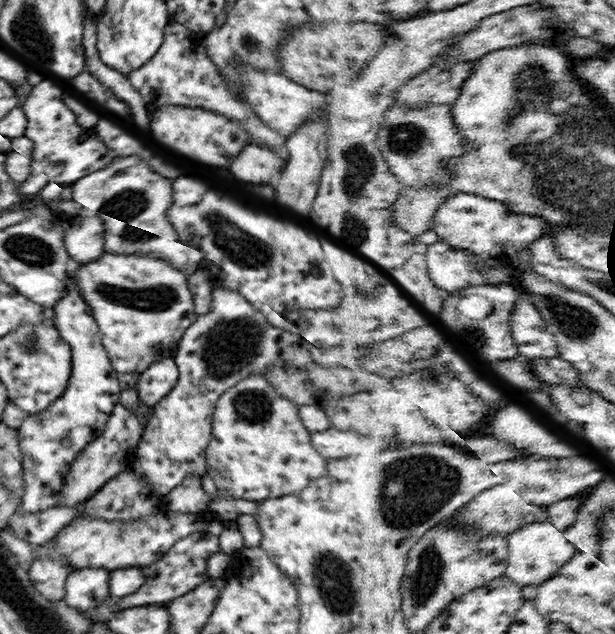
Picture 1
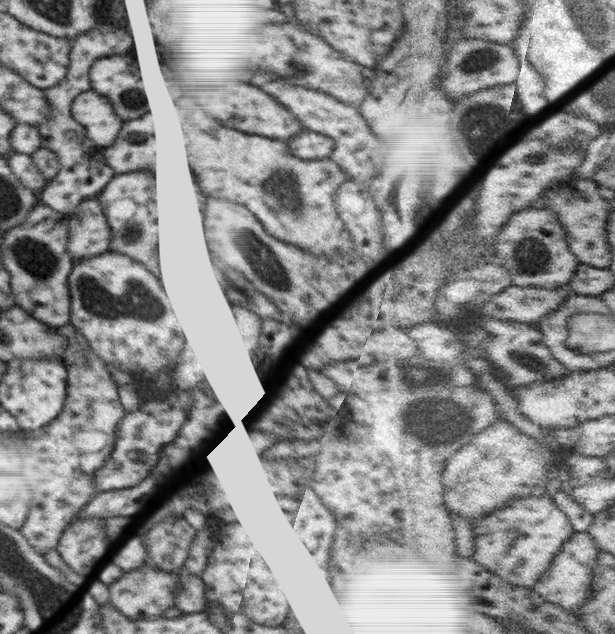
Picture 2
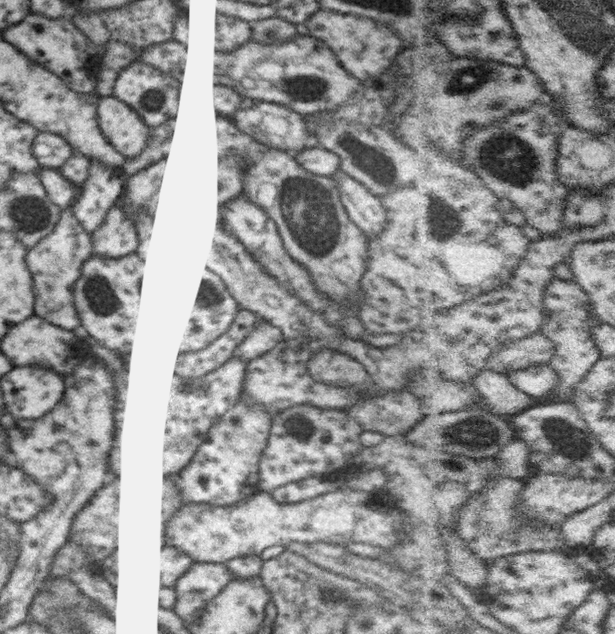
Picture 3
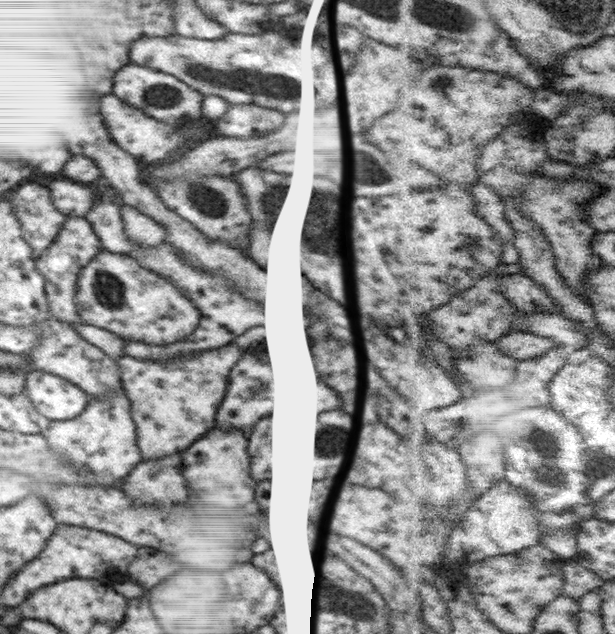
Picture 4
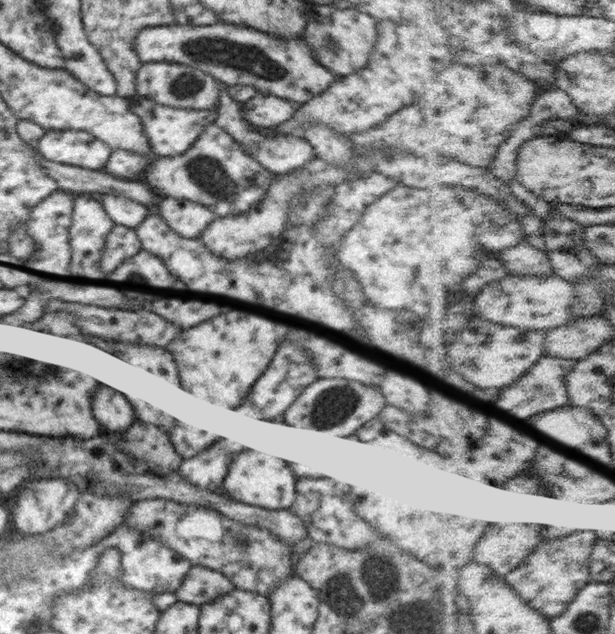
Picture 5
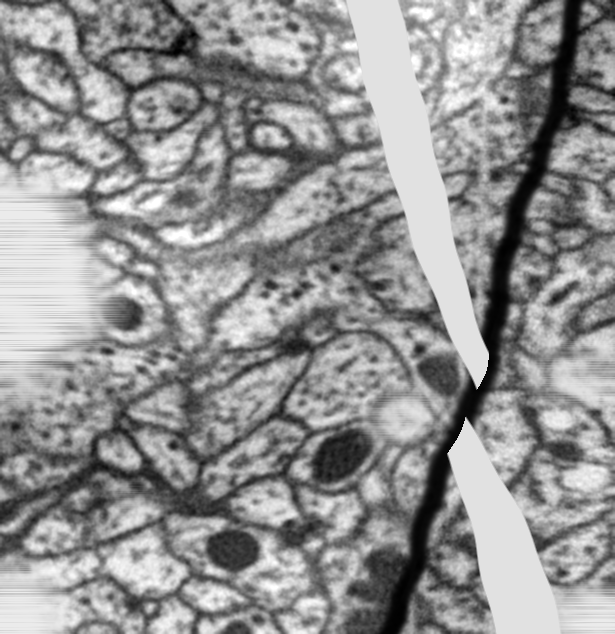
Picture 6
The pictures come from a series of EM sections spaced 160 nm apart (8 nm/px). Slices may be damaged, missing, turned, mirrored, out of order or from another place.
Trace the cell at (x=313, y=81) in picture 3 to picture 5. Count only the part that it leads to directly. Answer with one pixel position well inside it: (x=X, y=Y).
(x=237, y=55)

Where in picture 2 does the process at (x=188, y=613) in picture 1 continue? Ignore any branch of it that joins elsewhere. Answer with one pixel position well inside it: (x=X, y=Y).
(x=193, y=598)

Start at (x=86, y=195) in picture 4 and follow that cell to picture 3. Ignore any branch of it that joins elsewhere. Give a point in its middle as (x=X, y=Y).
(x=61, y=191)

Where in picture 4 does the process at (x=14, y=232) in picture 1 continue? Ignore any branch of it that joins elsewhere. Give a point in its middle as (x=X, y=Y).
(x=62, y=263)

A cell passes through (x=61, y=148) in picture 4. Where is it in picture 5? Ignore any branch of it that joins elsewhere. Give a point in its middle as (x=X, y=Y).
(x=76, y=147)

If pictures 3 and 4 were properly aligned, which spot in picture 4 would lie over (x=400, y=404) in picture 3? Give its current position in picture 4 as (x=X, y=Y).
(x=385, y=403)

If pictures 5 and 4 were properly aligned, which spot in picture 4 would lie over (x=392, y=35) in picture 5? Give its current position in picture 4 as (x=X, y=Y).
(x=369, y=45)

